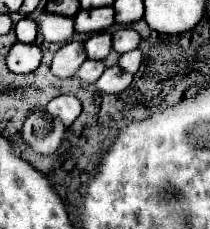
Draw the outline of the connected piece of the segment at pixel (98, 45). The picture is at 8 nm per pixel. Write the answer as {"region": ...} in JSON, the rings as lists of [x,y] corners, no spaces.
{"region":[[[108,32],[94,34],[84,42],[84,48],[86,48],[86,56],[90,60],[104,60],[108,56],[108,52],[112,50],[112,36]]]}

